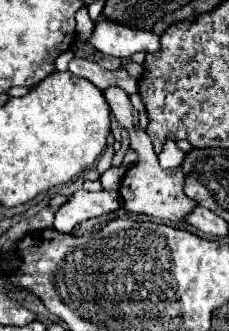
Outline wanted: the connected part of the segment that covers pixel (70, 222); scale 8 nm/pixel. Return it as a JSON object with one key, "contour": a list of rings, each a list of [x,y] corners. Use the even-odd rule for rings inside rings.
{"contour":[[[79,189],[71,195],[67,203],[63,203],[57,209],[57,231],[59,233],[71,233],[75,225],[79,225],[85,219],[99,217],[105,213],[111,213],[121,207],[119,191],[85,191]]]}

